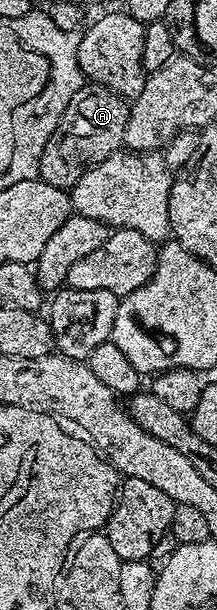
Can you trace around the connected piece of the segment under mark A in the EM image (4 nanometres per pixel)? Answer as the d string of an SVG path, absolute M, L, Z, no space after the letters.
M89 82L80 87L78 93L70 97L70 105L66 105L59 127L54 129L42 149L42 157L38 161L39 178L55 187L70 189L88 168L116 154L124 147L129 106L129 100L123 95L100 83Z

